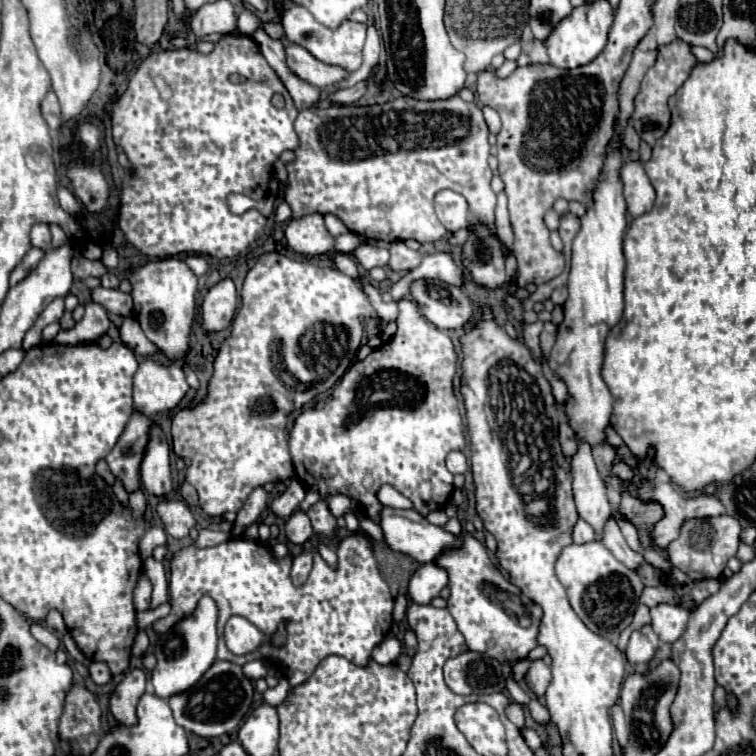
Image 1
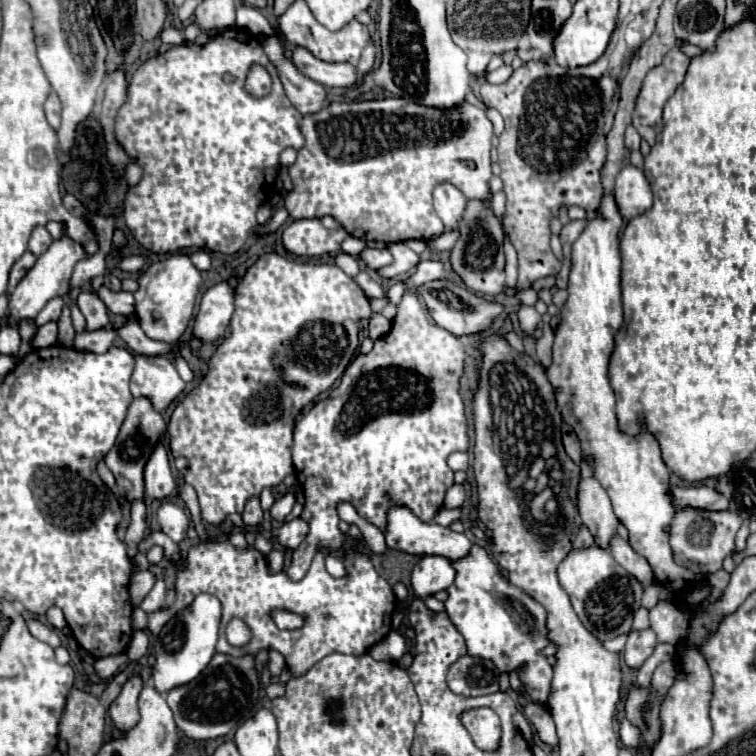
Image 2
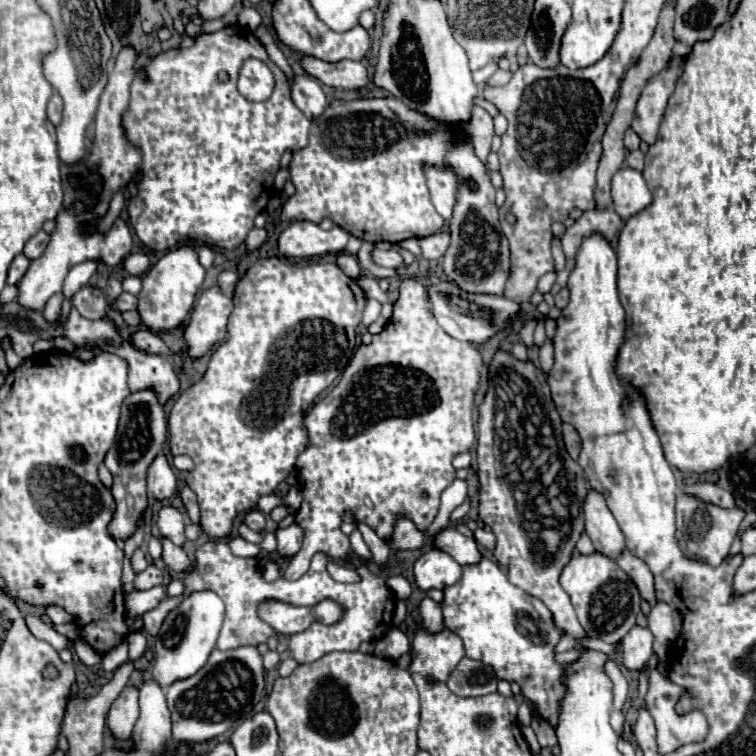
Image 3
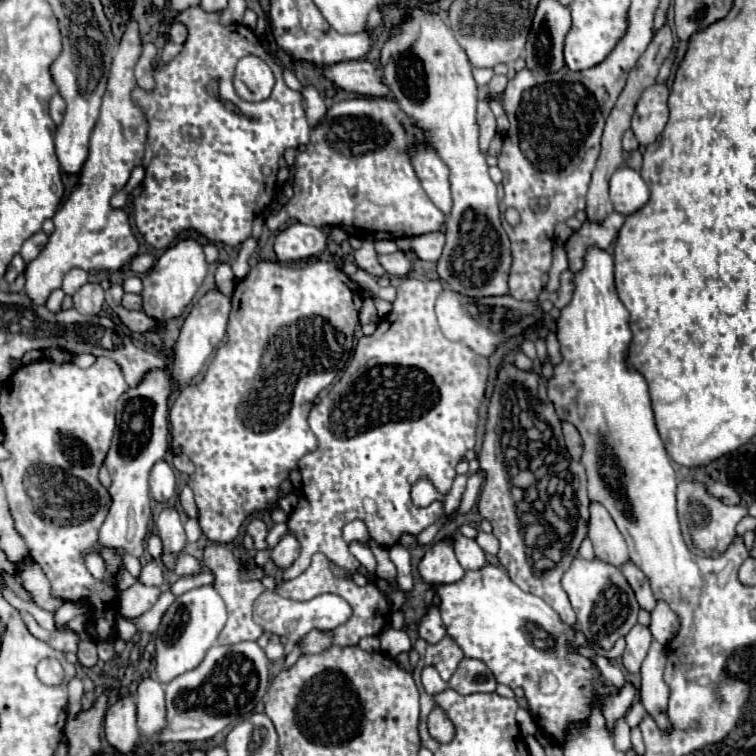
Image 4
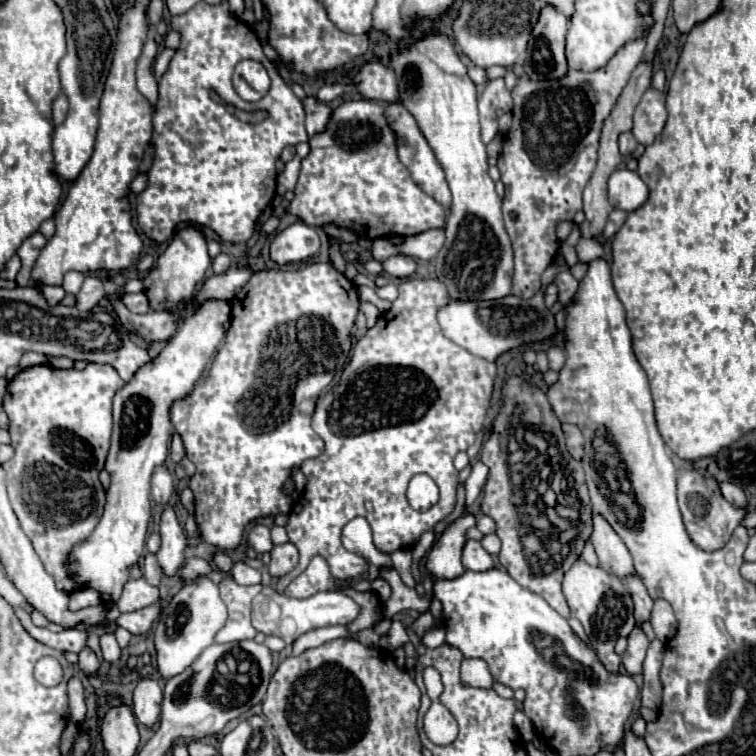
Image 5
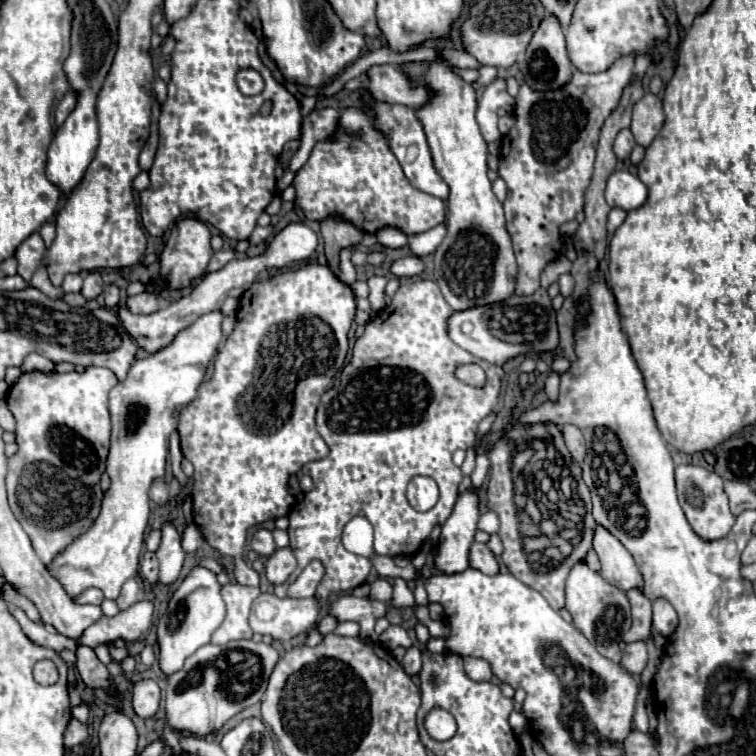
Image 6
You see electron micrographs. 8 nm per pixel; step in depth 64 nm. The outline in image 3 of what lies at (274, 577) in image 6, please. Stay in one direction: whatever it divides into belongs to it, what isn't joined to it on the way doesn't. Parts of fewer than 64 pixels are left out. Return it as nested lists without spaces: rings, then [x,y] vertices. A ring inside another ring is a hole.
[[[292,524],[284,530],[278,530],[276,538],[278,538],[278,554],[282,558],[292,558],[302,546],[302,528],[298,528],[298,524]]]

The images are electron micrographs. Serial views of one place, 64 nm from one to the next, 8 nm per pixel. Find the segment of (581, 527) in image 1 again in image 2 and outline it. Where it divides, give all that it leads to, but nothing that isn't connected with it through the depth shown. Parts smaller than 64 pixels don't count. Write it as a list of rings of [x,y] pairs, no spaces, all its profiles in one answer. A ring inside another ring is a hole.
[[[582,526],[578,536],[576,536],[576,540],[574,540],[574,548],[590,548],[590,546],[594,546],[594,538],[590,536],[588,528]]]

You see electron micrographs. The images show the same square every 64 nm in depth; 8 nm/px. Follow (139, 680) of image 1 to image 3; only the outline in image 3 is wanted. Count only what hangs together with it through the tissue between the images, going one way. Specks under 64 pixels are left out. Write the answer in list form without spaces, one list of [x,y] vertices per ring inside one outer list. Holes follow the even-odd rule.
[[[126,686],[110,706],[106,724],[116,740],[128,740],[132,738],[136,720],[138,720],[138,688]]]

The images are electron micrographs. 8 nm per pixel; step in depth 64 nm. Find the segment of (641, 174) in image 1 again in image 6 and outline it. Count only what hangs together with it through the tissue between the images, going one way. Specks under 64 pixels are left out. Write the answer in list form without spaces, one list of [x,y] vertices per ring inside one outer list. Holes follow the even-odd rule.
[[[616,170],[606,184],[606,202],[610,208],[622,208],[626,212],[640,208],[646,202],[648,190],[638,176],[628,170]]]

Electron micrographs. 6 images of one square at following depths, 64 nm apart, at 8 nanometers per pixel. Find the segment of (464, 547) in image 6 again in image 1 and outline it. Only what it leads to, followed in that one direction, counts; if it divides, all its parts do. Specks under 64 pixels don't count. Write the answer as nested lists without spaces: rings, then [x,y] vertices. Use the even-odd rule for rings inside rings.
[[[434,560],[422,564],[414,576],[410,578],[408,594],[418,604],[428,604],[432,598],[440,594],[440,590],[448,586],[448,574],[442,566],[438,566]]]

